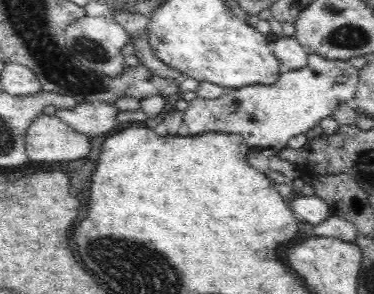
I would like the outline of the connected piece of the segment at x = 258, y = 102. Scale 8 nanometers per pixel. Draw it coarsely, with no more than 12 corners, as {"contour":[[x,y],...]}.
{"contour":[[308,53],[273,85],[189,102],[191,136],[269,159],[341,103],[358,69]]}

